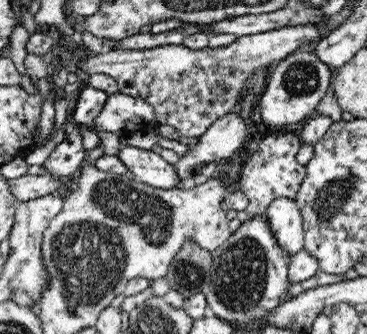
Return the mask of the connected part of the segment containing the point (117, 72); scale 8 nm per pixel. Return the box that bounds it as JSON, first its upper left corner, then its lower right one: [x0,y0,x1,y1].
[72,24,318,137]

